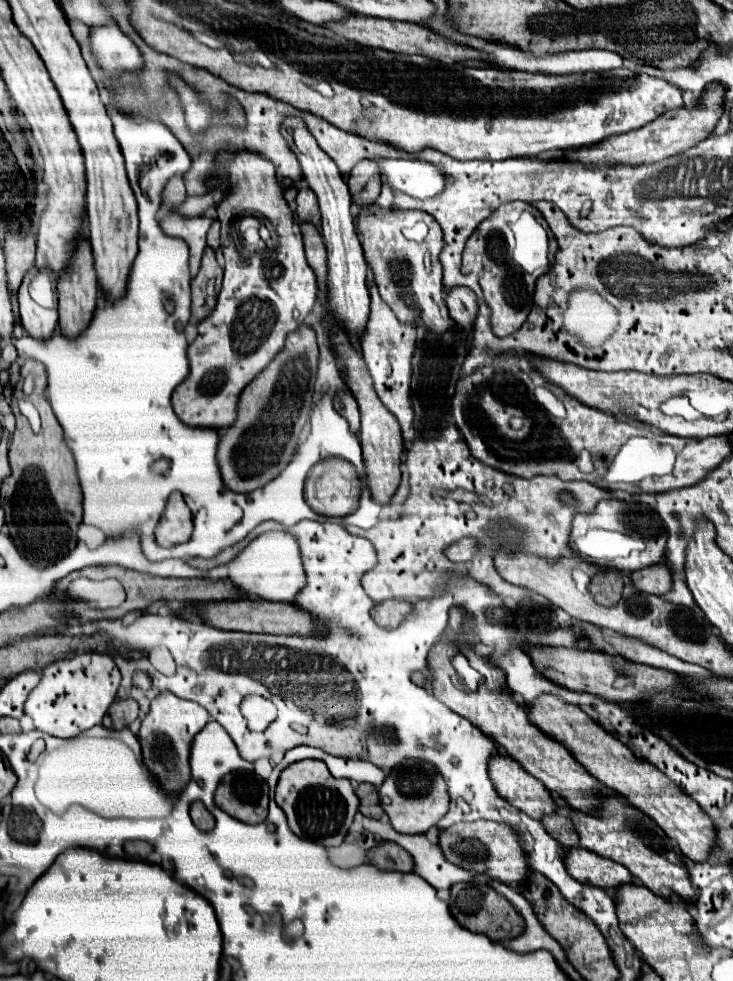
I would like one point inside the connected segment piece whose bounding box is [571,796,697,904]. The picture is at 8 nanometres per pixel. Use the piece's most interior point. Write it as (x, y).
(622, 834)

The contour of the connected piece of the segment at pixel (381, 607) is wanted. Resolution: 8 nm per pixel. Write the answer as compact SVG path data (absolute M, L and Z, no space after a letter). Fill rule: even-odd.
M385 600L371 610L371 618L383 628L397 628L401 620L413 612L413 604L405 600Z

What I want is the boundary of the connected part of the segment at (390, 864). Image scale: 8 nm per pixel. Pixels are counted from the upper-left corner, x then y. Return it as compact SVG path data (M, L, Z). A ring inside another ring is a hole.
M381 842L367 854L367 862L375 864L381 870L397 870L397 872L413 872L413 856L407 850L393 842Z

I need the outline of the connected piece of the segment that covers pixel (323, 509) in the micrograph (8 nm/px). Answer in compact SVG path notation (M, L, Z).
M327 458L317 462L305 480L305 490L303 490L305 502L321 516L349 516L357 510L359 506L359 496L361 496L361 480L357 470L341 458Z

